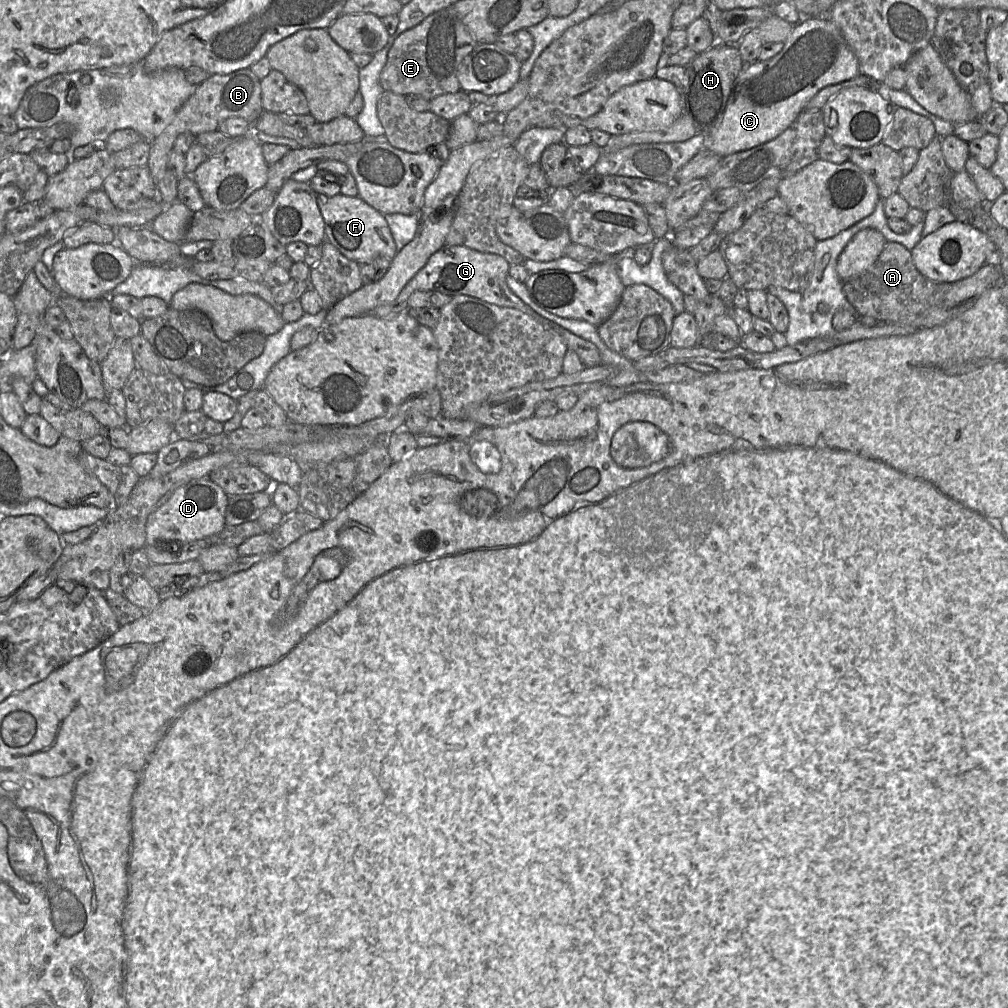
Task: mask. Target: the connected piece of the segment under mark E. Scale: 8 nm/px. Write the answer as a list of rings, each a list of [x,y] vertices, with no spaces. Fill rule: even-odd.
[[[452,7],[442,9],[394,40],[380,74],[380,84],[387,92],[403,96],[420,95],[428,100],[459,92],[458,66],[476,44]]]

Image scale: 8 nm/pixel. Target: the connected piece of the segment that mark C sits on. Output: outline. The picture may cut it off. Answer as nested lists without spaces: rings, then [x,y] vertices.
[[[803,17],[794,25],[783,49],[767,61],[745,64],[735,79],[721,123],[707,136],[707,148],[720,157],[749,150],[775,139],[806,109],[807,103],[823,88],[856,78],[860,74],[857,58],[839,29],[827,17]]]

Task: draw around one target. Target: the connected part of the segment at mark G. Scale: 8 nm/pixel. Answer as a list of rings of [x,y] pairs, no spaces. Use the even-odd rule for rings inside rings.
[[[445,245],[435,252],[414,277],[405,285],[393,301],[376,307],[371,314],[379,318],[389,318],[408,311],[408,299],[416,291],[437,291],[450,296],[466,295],[500,307],[516,308],[529,315],[528,306],[509,288],[507,277],[510,264],[503,257],[482,253],[463,246]]]

